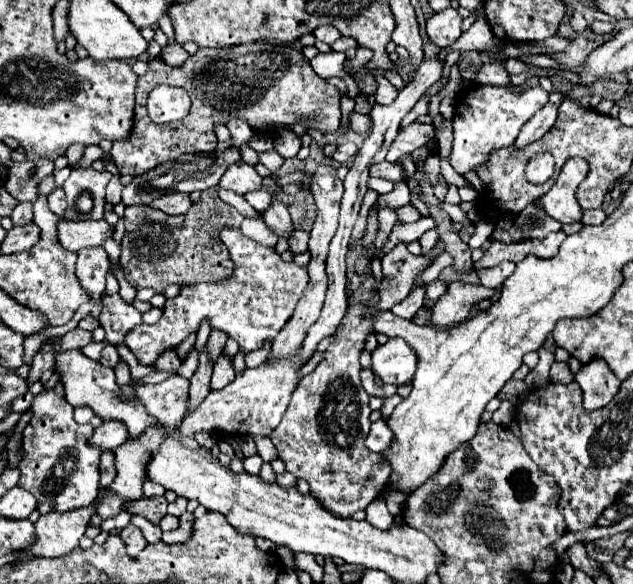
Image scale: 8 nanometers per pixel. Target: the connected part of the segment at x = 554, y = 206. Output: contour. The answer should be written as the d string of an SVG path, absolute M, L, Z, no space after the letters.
M570 159L552 189L538 199L540 207L560 223L576 223L582 219L582 207L576 199L576 189L586 177L586 161Z

